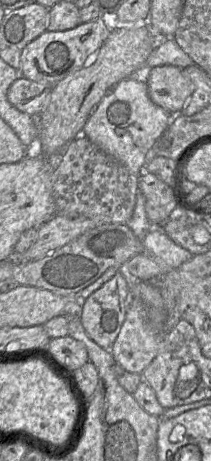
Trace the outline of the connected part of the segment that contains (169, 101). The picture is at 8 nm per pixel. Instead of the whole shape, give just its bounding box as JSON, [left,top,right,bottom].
[146,65,194,114]

